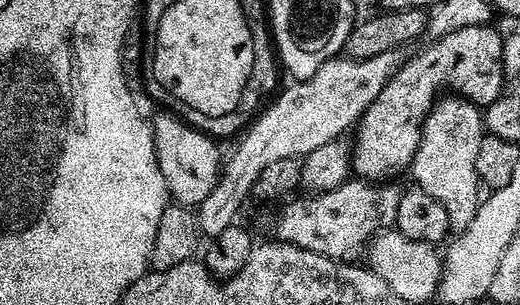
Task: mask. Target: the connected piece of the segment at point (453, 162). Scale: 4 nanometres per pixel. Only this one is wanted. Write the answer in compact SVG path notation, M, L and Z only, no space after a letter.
M460 96L438 97L425 118L419 148L413 157L412 181L421 186L423 192L431 192L431 196L443 204L447 210L450 231L465 230L476 214L479 183L475 172L475 156L479 152L479 140L486 133L482 111Z

